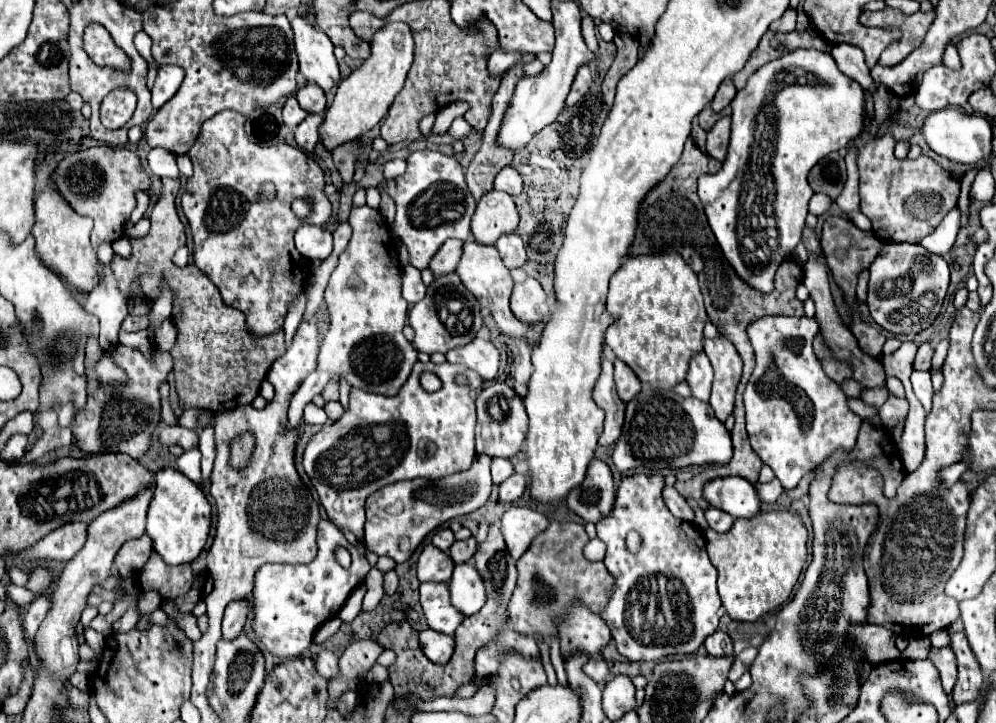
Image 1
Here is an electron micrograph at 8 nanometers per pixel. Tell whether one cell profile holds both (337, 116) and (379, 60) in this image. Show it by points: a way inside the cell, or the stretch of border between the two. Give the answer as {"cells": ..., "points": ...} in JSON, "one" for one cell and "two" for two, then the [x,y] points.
{"cells":"one","points":[[355,86]]}

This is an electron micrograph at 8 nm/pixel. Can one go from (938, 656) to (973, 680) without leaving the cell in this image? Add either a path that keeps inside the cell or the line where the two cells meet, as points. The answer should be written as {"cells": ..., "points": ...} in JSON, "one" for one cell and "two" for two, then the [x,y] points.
{"cells":"two","points":[[950,647],[950,649],[953,651],[953,654],[955,654],[955,658],[957,659],[958,668],[957,681],[951,694]]}

